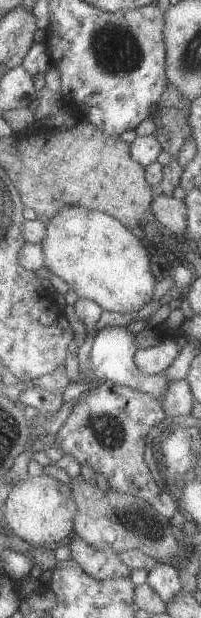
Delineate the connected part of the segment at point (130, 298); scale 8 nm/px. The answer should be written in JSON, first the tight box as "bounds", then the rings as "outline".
{"bounds":[42,205,157,314],"outline":[[[75,205],[64,208],[45,224],[47,230],[42,242],[46,256],[45,266],[63,279],[71,290],[78,292],[80,297],[95,300],[104,310],[123,314],[137,312],[153,300],[153,288],[157,286],[157,278],[153,274],[147,250],[147,245],[150,244],[133,234],[120,220],[106,212],[97,209],[85,210]]]}

